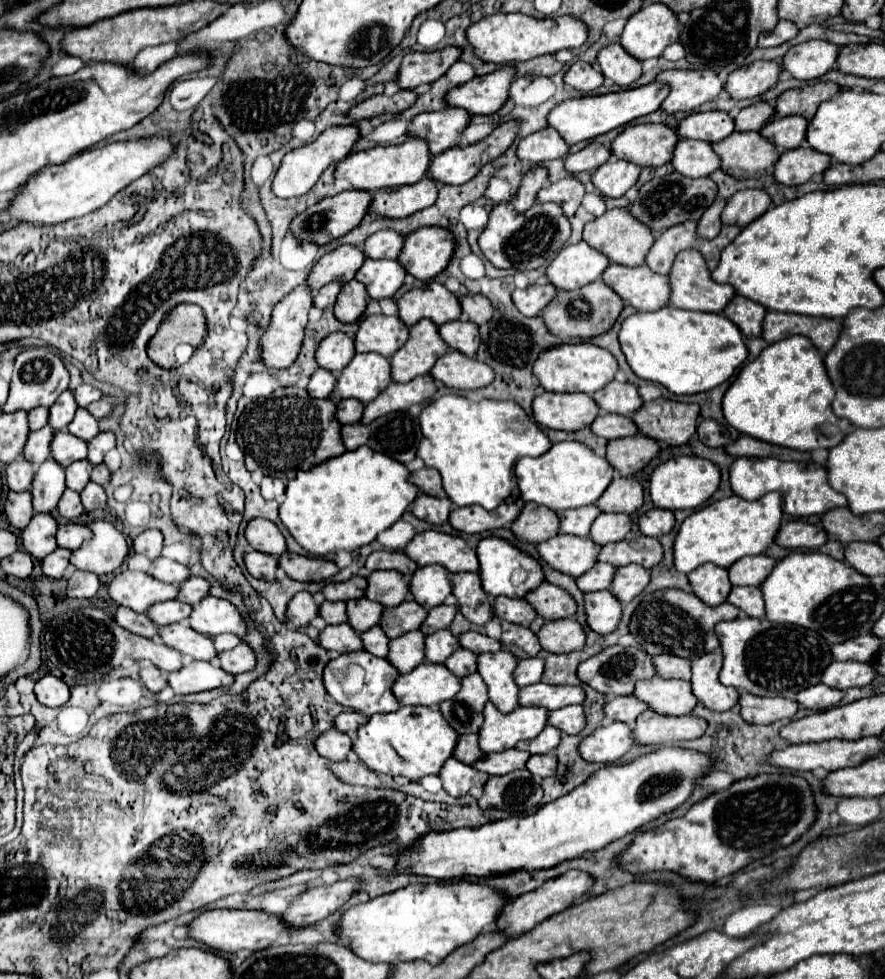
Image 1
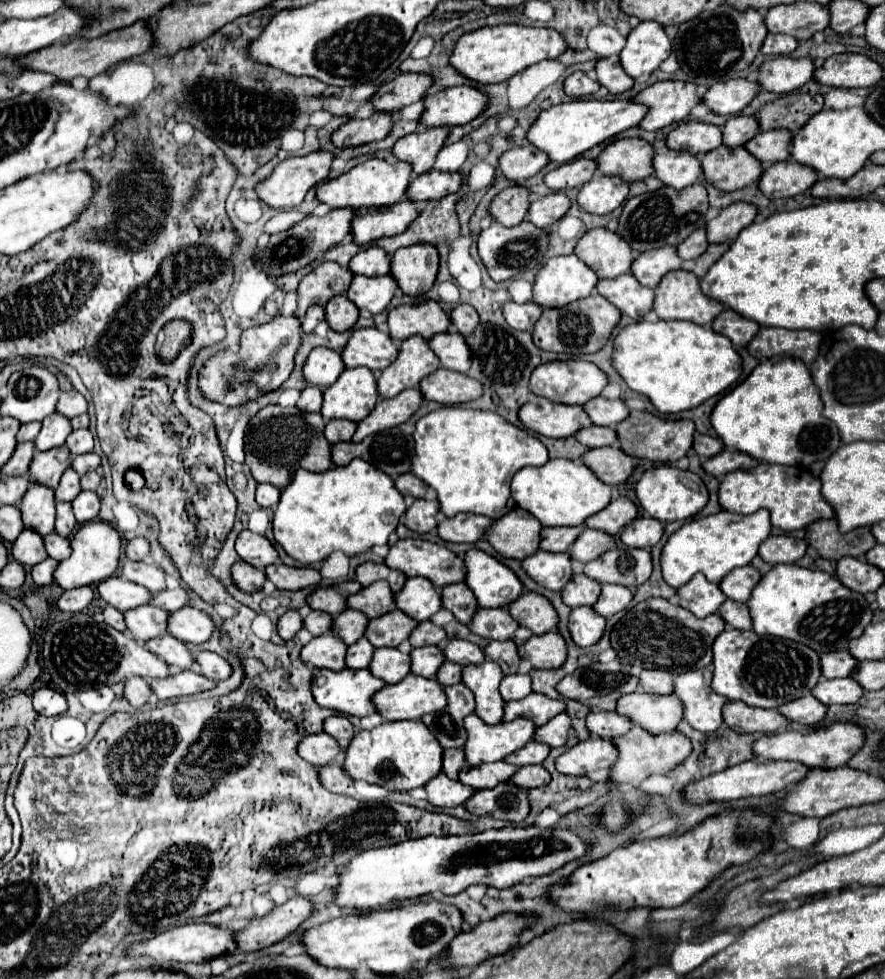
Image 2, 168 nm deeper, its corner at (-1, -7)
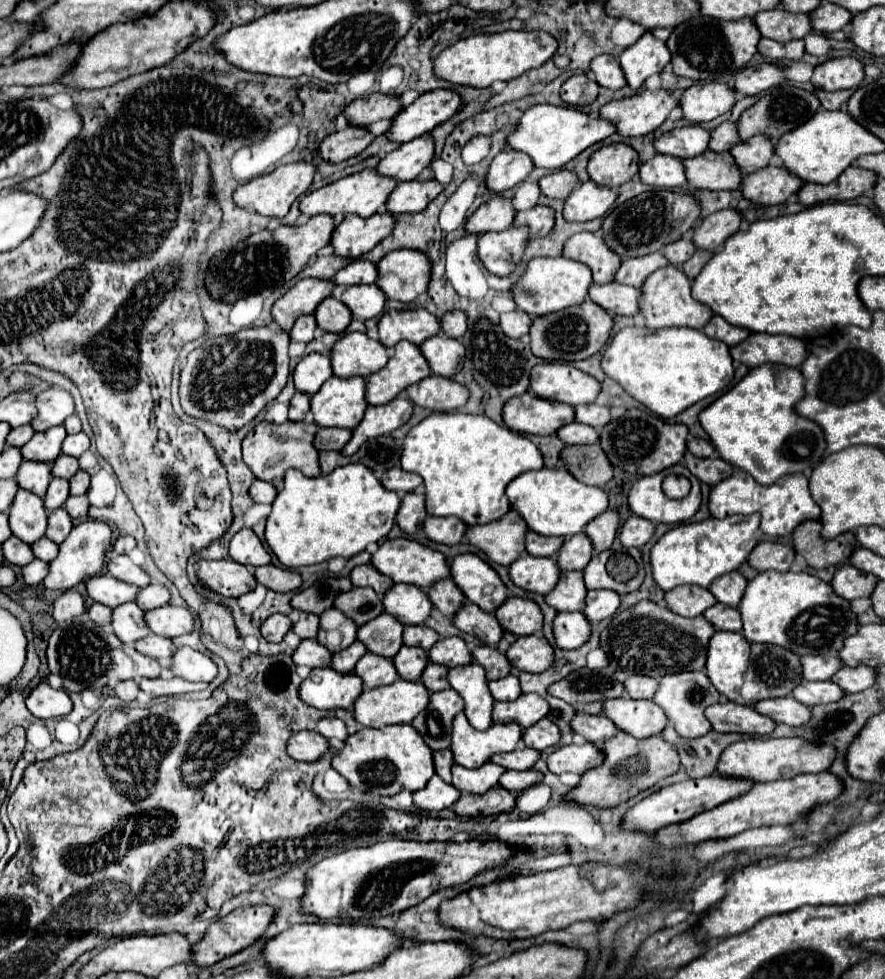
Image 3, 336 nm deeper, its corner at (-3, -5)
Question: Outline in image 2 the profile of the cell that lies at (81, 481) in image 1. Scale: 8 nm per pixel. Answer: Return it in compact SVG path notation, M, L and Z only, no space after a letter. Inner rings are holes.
M67 469L61 477L59 487L55 489L57 501L73 501L81 493L81 477L75 475L73 469Z

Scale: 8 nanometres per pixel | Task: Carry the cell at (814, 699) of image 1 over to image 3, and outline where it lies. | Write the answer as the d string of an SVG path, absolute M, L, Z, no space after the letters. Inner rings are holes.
M783 697L783 699L765 699L765 701L757 701L753 705L753 709L757 709L761 715L773 719L775 723L781 721L785 725L803 725L805 721L809 721L809 713L811 709L801 705L799 701L793 701L791 697Z

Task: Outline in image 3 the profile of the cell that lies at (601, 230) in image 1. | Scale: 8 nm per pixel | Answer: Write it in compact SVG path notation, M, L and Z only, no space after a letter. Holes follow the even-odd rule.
M577 233L565 241L563 257L585 263L593 273L593 283L611 283L621 259L601 241L599 233Z

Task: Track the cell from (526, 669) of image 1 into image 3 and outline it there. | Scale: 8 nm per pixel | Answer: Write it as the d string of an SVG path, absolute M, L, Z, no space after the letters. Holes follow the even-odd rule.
M515 675L491 681L489 691L495 701L515 701L521 695L521 687L519 687L519 681Z

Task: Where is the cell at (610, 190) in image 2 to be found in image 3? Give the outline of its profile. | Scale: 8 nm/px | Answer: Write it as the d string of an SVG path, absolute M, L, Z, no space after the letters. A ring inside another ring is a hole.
M593 181L577 185L563 205L563 217L571 223L583 223L603 217L615 203L617 195L609 187L599 187Z

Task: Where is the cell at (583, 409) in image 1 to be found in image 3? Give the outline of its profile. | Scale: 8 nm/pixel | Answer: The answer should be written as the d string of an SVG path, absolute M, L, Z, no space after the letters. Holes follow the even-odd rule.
M523 393L519 397L511 397L503 405L503 423L507 429L515 433L533 433L533 435L551 435L555 433L561 425L567 425L573 421L573 407L549 399L535 397L533 393Z

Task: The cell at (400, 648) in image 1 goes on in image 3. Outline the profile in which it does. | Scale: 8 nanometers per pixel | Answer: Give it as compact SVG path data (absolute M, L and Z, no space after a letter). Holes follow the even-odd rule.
M365 653L353 673L357 673L361 679L363 679L363 685L365 687L381 687L381 685L391 685L393 681L397 681L397 673L393 669L393 663L391 659L383 659L383 657L377 657L373 653Z

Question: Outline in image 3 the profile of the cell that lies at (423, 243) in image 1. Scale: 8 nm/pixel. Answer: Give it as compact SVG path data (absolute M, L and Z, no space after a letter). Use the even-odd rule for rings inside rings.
M399 249L387 253L377 263L377 271L379 277L375 285L387 295L387 299L411 303L427 291L431 263L429 257L423 257L423 253L413 253L413 249Z

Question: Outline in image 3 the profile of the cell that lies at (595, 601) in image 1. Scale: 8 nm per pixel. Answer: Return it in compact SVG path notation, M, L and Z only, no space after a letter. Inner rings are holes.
M557 613L553 619L553 635L559 649L577 649L581 647L589 635L591 625L585 621L583 613Z

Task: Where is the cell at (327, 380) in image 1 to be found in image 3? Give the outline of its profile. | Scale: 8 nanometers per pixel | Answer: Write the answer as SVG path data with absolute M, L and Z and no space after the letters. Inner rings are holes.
M295 393L289 403L289 421L305 421L309 415L309 395Z

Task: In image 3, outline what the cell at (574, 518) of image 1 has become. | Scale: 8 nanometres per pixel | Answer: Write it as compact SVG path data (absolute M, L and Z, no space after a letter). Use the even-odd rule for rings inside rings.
M527 531L525 535L525 547L527 553L533 557L553 557L559 549L559 545L563 543L563 537L541 537L533 531Z

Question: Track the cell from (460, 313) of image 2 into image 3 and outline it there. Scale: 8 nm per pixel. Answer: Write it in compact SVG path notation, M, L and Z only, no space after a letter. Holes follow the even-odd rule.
M449 311L441 319L441 331L447 337L453 337L453 339L461 339L463 337L465 325L467 325L467 317L461 311Z

